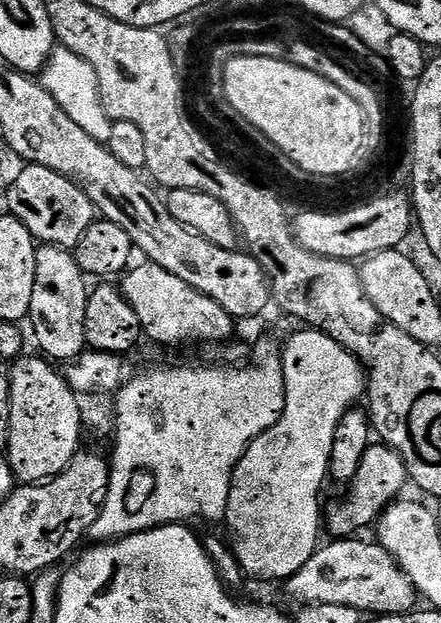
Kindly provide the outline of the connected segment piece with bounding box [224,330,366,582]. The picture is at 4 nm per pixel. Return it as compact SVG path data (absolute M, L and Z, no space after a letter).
M300 330L282 348L284 362L284 413L280 421L266 430L244 452L244 457L232 475L230 498L224 520L232 535L230 547L237 564L248 575L266 580L291 579L316 553L320 532L322 536L322 504L320 487L329 479L331 448L335 432L343 416L357 407L356 399L366 392L366 372L359 360L346 351L334 338L324 332Z

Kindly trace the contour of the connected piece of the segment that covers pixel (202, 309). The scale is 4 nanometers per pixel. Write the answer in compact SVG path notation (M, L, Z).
M151 262L140 263L144 264L136 264L123 277L122 291L130 306L134 306L143 335L147 339L149 336L156 344L220 344L223 340L233 339L234 318L218 302L194 290L182 282L182 278L162 270L162 266Z

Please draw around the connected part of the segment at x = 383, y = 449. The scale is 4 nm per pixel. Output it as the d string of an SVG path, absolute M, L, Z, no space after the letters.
M372 442L368 445L357 473L354 474L351 483L347 485L344 500L337 504L327 505L326 508L326 532L332 538L352 538L363 528L368 528L377 523L384 515L385 508L393 503L401 495L404 487L409 487L410 477L408 467L402 457L394 449L389 448L383 442Z

